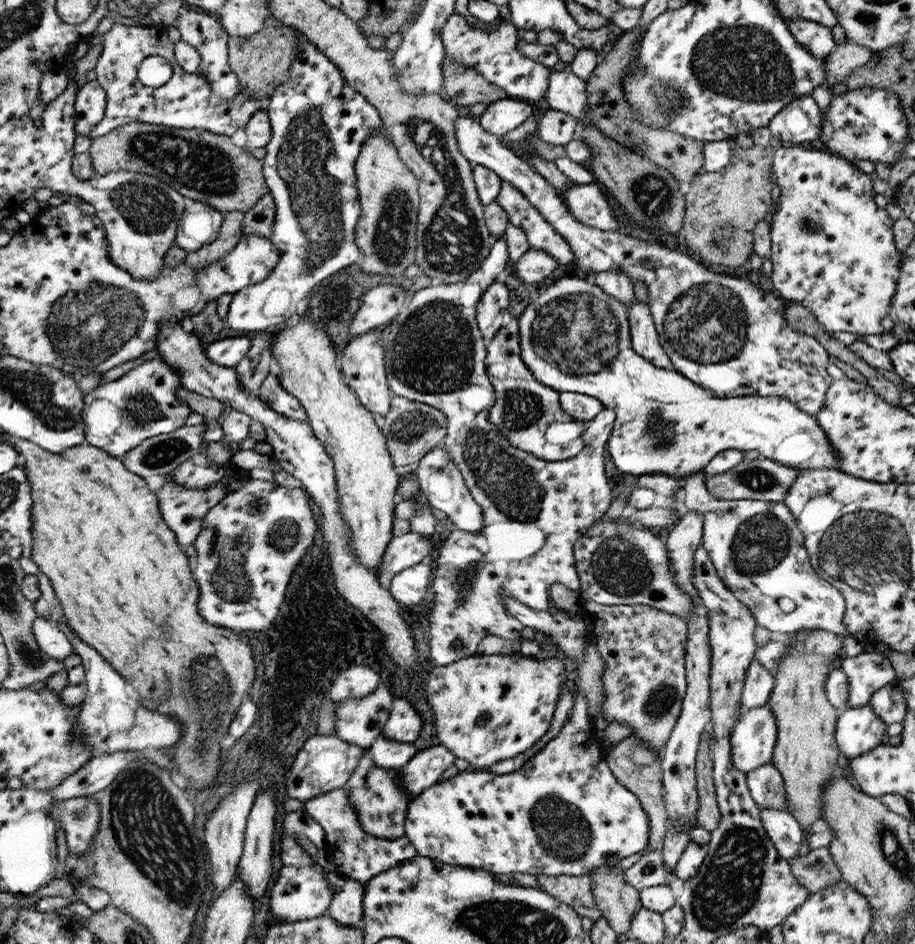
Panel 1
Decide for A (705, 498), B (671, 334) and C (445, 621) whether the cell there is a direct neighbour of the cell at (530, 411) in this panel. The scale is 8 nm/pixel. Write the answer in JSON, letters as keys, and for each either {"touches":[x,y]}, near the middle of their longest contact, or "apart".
{"A":"apart","B":"apart","C":{"touches":[505,436]}}

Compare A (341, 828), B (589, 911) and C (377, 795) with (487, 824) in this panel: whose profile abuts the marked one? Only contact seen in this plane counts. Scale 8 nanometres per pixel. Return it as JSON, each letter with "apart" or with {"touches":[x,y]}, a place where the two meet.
{"A":{"touches":[412,844]},"B":{"touches":[561,874]},"C":{"touches":[405,819]}}

